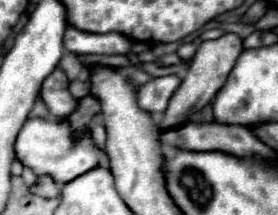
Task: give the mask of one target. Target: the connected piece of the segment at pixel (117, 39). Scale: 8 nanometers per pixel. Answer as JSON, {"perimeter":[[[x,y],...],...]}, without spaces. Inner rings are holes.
{"perimeter":[[[69,26],[63,34],[63,46],[73,54],[127,54],[131,40],[119,32],[89,34]]]}

